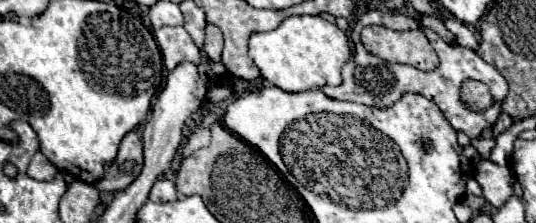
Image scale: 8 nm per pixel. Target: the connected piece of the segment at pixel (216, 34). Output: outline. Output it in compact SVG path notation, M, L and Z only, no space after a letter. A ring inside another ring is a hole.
M208 25L206 27L206 45L204 45L210 61L220 61L220 53L222 53L222 33L216 25Z

